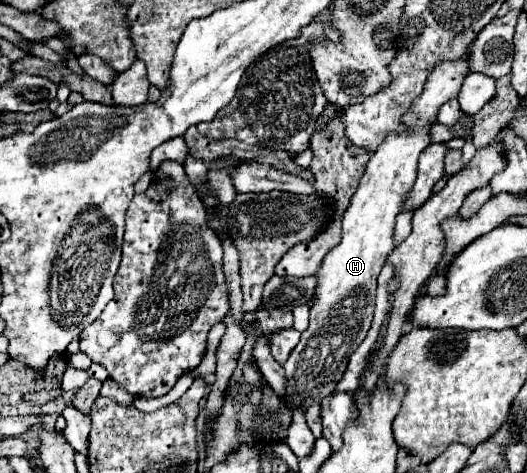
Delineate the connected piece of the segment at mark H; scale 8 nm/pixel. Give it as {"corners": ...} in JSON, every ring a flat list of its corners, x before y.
{"corners":[[467,55,457,57,455,61,441,61,427,77,423,93,415,97,411,113,403,117,407,129,403,133,391,133,383,145,371,153,371,161,359,183,359,189,355,191,351,205,343,215,343,239,327,253,323,265,315,273,317,295,311,303,311,325,301,333,299,345,283,365,287,373,285,401,289,401,291,409,307,409,333,393,335,385,341,381,347,369,349,357,367,337,373,321,377,277,391,249,395,249,395,217,403,211,403,201,415,183,417,159,423,149,431,145,429,131,437,123,439,109,447,101,457,99,459,89,469,73]]}

